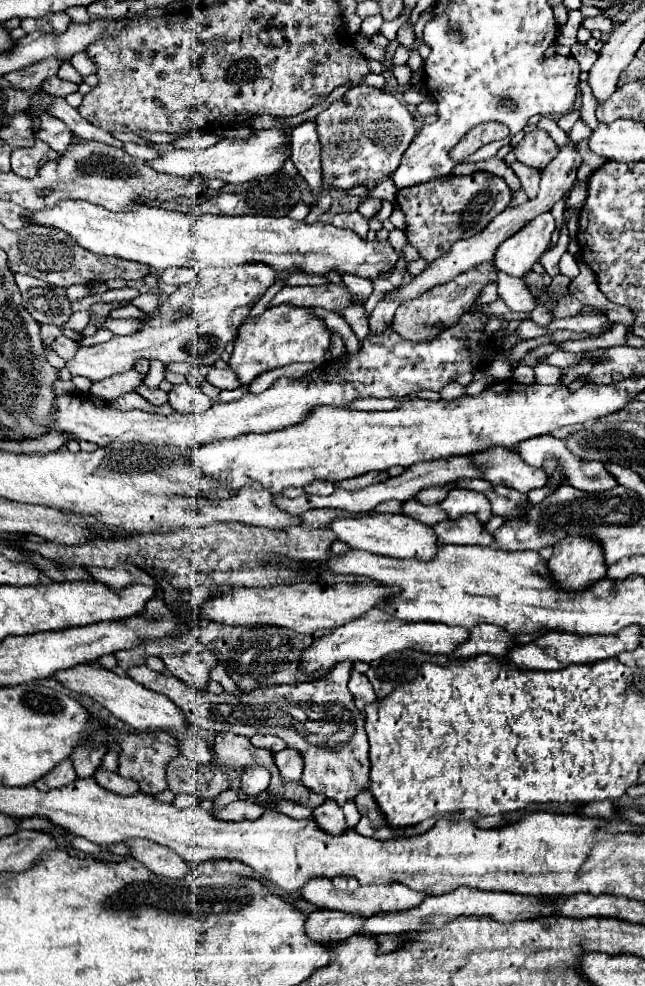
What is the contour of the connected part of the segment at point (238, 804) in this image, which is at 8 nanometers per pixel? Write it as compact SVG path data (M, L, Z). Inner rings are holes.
M236 800L232 804L228 804L224 810L216 812L218 818L222 820L256 820L260 818L264 812L264 808L260 804L254 804L250 800Z

